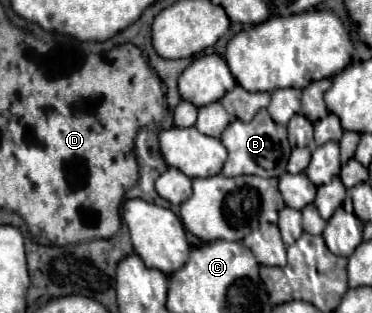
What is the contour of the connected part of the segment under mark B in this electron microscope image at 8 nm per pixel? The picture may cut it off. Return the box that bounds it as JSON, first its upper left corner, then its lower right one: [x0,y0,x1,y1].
[221,110,291,178]

